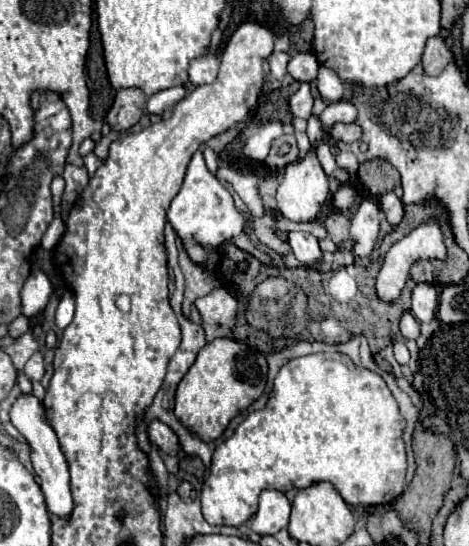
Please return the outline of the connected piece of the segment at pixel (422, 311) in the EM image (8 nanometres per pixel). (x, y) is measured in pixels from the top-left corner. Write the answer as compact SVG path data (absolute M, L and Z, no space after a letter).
M419 283L415 289L413 289L413 295L411 295L413 303L411 303L411 313L417 321L421 323L429 323L431 319L435 319L435 311L437 311L437 289L433 285L427 285L427 283Z

